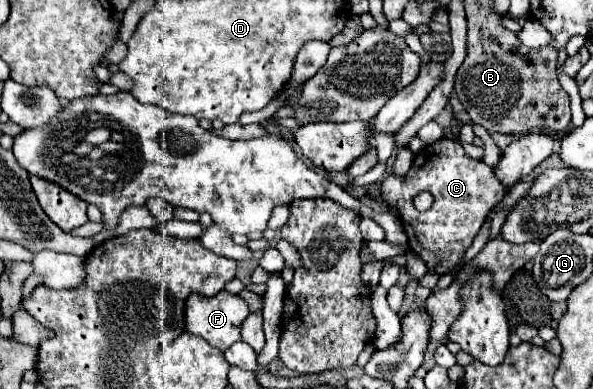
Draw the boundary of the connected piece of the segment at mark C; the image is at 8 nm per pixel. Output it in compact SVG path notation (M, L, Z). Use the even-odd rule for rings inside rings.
M440 138L438 142L424 146L424 152L414 156L408 174L390 174L380 186L380 198L386 206L396 210L396 216L408 234L410 250L426 262L430 274L450 274L452 278L458 278L464 270L464 252L472 246L488 212L502 204L504 196L506 188L496 180L494 170L482 160L470 158L462 144L450 138ZM424 190L434 196L434 204L422 214L416 210L414 198Z

